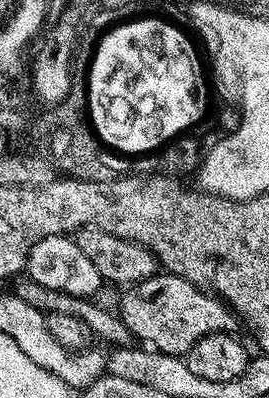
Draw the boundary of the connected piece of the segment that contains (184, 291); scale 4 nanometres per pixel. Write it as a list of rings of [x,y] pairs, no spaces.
[[[158,273],[142,283],[132,284],[121,299],[119,317],[134,340],[161,351],[163,354],[188,356],[189,350],[211,333],[236,332],[239,327],[237,314],[228,303],[216,295],[202,291],[181,275]]]

